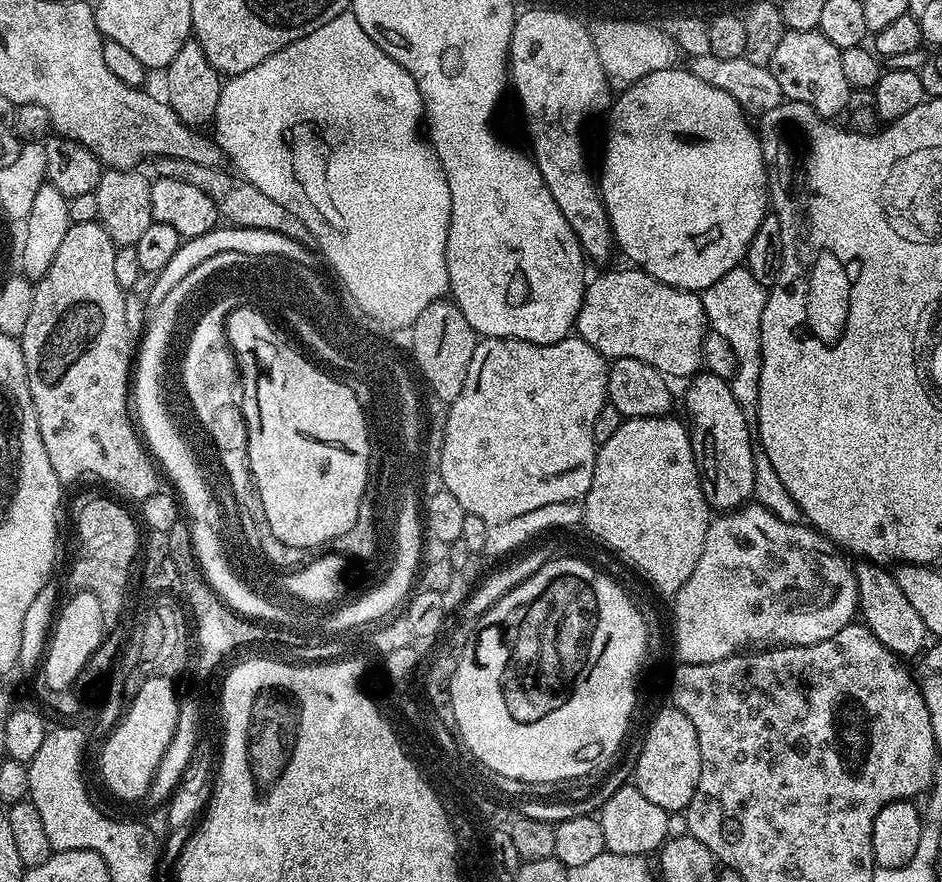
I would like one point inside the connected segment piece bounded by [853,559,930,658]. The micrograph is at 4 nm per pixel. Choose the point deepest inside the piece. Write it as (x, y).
(883, 609)

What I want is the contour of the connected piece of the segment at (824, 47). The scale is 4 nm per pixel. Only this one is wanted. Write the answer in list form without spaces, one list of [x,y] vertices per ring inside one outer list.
[[[818,30],[815,32],[785,31],[782,42],[774,50],[770,65],[774,78],[778,78],[781,97],[797,100],[813,108],[825,118],[836,118],[847,106],[850,91],[846,73],[842,70],[841,49]]]

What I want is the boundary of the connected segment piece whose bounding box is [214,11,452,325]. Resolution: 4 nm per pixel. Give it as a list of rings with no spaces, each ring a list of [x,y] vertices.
[[[351,11],[342,13],[338,18],[330,18],[330,22],[326,22],[326,26],[318,26],[318,30],[310,30],[310,34],[306,34],[306,38],[298,38],[298,42],[290,42],[290,46],[286,46],[282,50],[278,50],[278,54],[270,54],[270,58],[266,58],[266,62],[258,62],[258,66],[254,66],[250,70],[246,70],[242,74],[225,79],[223,81],[220,97],[218,98],[218,110],[216,111],[216,118],[214,121],[214,139],[219,144],[221,151],[225,157],[228,156],[236,163],[235,171],[244,179],[249,180],[254,186],[258,186],[258,190],[262,190],[262,194],[267,194],[274,202],[280,203],[281,206],[286,206],[286,210],[291,210],[292,213],[298,214],[298,218],[302,218],[304,223],[304,231],[309,237],[313,236],[316,239],[318,247],[324,251],[326,259],[332,263],[334,271],[340,275],[340,284],[343,289],[352,287],[352,291],[356,292],[357,299],[361,300],[368,308],[368,312],[375,313],[380,320],[385,320],[388,324],[404,325],[412,320],[413,316],[419,312],[420,308],[432,300],[433,296],[437,296],[443,292],[444,281],[448,277],[448,263],[446,262],[446,238],[450,230],[450,182],[446,178],[446,170],[442,166],[442,162],[438,158],[435,148],[427,139],[420,137],[420,128],[422,132],[422,121],[425,119],[424,115],[424,99],[418,90],[415,78],[406,71],[402,66],[398,66],[398,62],[394,62],[394,58],[390,58],[390,54],[386,54],[386,50],[382,50],[378,46],[378,42],[374,42],[374,38],[370,38],[370,34],[366,34],[366,30],[362,30],[362,26],[358,26],[358,18],[353,16]]]

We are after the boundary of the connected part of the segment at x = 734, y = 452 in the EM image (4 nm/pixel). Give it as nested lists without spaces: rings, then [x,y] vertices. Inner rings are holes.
[[[704,370],[691,377],[687,384],[684,408],[688,411],[688,433],[692,439],[700,485],[704,488],[704,501],[717,513],[734,512],[753,499],[757,453],[752,450],[754,432],[750,420],[731,393],[727,379]]]

